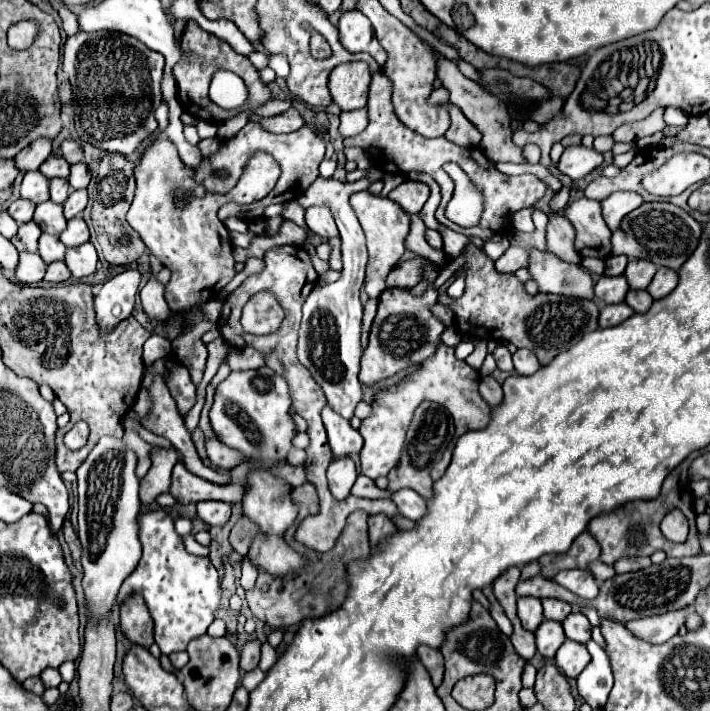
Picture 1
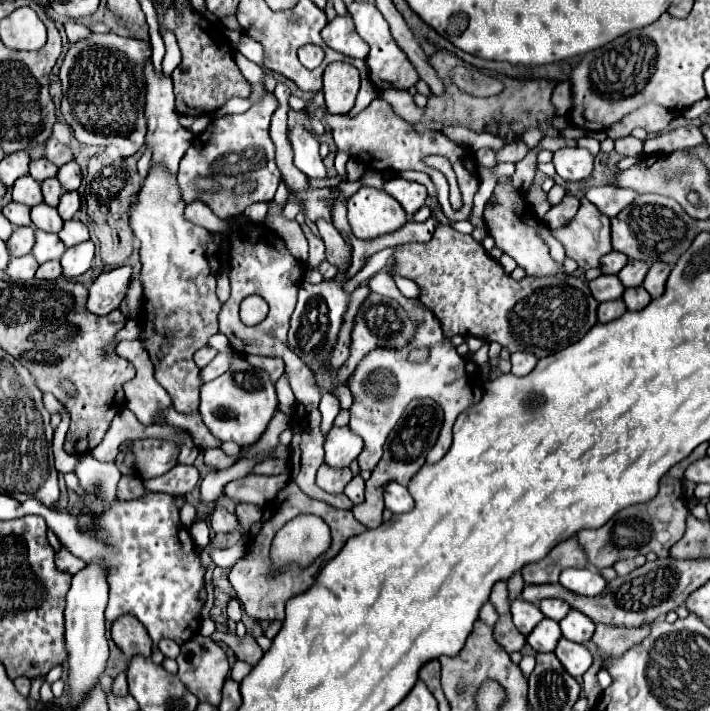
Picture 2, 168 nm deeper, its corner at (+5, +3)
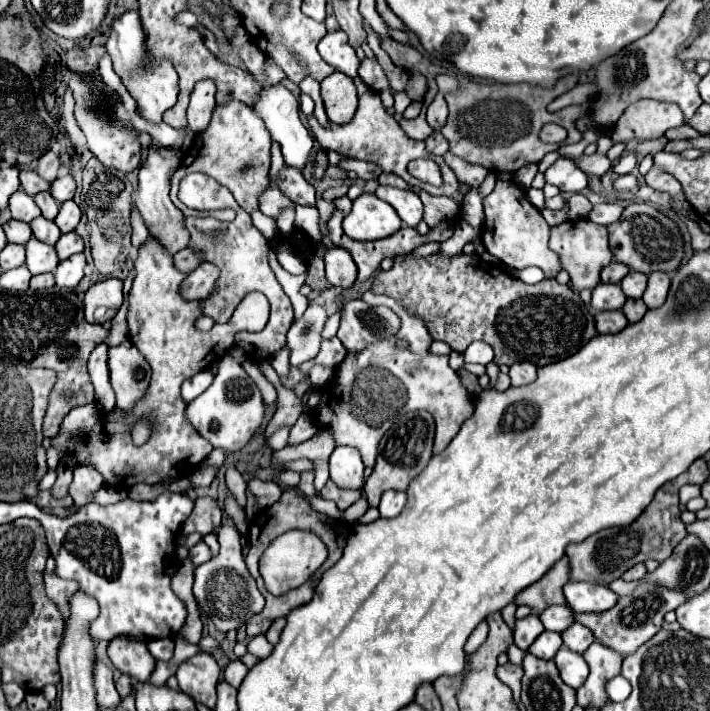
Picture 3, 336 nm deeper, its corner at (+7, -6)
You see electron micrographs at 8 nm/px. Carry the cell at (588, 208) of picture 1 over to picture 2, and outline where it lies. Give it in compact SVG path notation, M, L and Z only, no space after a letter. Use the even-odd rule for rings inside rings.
M581 198L579 212L565 228L553 232L553 236L565 246L567 256L573 258L581 270L597 268L599 258L611 252L609 218L601 218L599 210L585 198Z

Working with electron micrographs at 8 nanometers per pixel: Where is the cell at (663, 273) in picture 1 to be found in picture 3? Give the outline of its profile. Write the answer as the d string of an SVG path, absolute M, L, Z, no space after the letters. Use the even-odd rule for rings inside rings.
M651 273L649 275L649 283L647 283L647 289L643 293L643 301L649 309L655 309L655 307L661 307L665 303L665 297L667 297L667 291L669 291L669 285L671 285L671 279L667 273Z

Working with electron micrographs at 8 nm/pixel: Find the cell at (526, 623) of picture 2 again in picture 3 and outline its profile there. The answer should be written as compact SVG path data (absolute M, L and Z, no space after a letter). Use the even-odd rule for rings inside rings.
M529 615L525 619L517 619L515 623L515 631L513 631L513 637L515 637L515 645L523 651L529 649L529 645L541 635L541 631L545 631L543 623L539 621L537 615Z

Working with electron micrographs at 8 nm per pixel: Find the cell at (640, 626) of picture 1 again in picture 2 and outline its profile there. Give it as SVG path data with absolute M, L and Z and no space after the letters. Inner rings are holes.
M597 624L593 634L593 642L599 646L601 658L607 656L621 656L635 644L643 642L651 632L651 624L643 624L639 628L625 628L625 626L605 626Z

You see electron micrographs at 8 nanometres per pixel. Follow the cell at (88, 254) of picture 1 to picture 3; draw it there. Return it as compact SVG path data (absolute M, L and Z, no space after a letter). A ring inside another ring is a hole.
M77 253L65 261L61 261L55 269L55 283L59 287L69 287L73 289L81 279L83 279L83 269L85 269L85 255Z

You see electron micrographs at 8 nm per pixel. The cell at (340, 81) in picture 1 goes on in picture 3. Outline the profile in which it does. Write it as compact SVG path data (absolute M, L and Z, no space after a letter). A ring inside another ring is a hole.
M335 71L321 81L321 99L329 121L349 123L357 111L357 89L349 77Z

